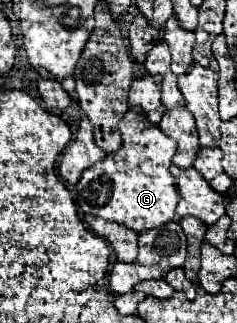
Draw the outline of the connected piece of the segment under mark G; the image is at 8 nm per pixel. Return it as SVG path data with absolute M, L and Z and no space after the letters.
M138 107L130 109L120 121L122 147L108 153L102 161L88 167L78 185L76 201L84 213L124 223L136 233L158 229L160 225L176 219L178 187L174 187L174 177L168 167L176 153L176 143L168 135L160 133L156 125L146 119L146 113Z

